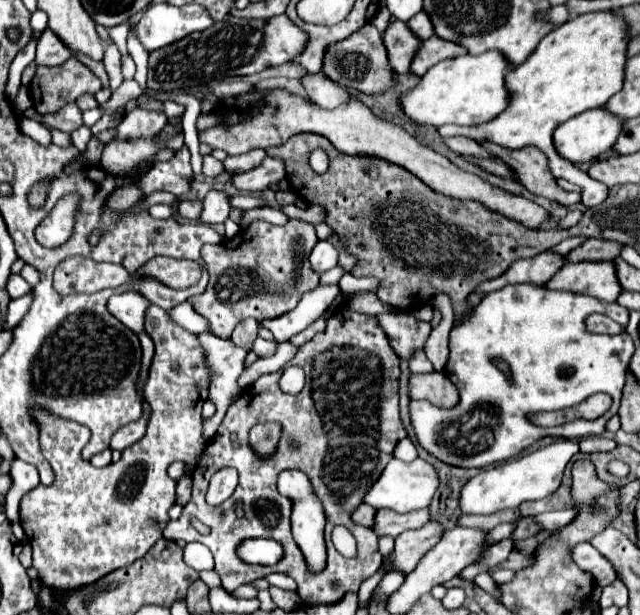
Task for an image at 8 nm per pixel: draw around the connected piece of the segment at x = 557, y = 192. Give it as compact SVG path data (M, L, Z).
M479 141L479 145L483 149L487 149L489 153L493 153L495 157L503 159L509 167L513 167L515 173L519 173L519 181L531 193L557 201L557 203L563 203L563 205L577 205L581 202L581 194L557 187L557 183L549 171L549 165L547 165L547 157L543 157L543 151L539 151L535 147L507 149L507 147L495 145L491 141Z

